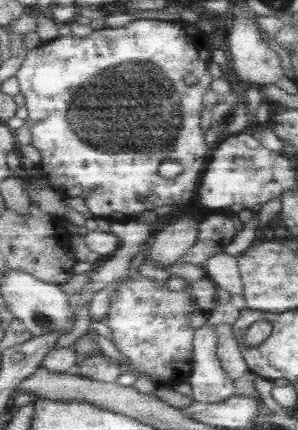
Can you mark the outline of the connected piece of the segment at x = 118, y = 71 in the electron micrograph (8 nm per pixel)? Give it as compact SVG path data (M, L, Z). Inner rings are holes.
M135 20L122 28L103 28L102 30L95 30L87 37L76 37L75 35L66 35L66 36L57 36L55 39L48 41L47 43L43 43L40 47L29 49L28 53L24 56L24 61L20 65L20 69L17 71L16 76L19 80L20 92L21 95L25 99L25 107L27 108L27 118L25 119L25 124L30 129L32 133L32 141L31 144L38 150L41 155L40 159L37 161L41 167L43 177L50 182L51 186L58 192L61 192L66 197L77 198L77 196L86 196L84 198L85 205L88 210L95 215L95 217L102 217L103 219L109 220L111 222L115 222L119 220L120 222L127 222L128 220L134 220L134 218L142 212L146 210L153 210L157 208L157 206L173 206L175 204L184 204L187 203L188 200L193 198L193 194L195 194L195 190L197 190L197 182L199 180L199 170L204 172L206 170L206 165L209 163L207 160L207 154L209 154L210 148L206 141L205 132L203 132L203 128L201 128L201 111L203 110L203 96L207 94L207 91L211 89L211 81L214 80L213 76L211 76L211 72L209 72L209 62L211 62L211 54L213 54L214 46L212 45L212 40L210 39L210 34L201 32L199 28L196 27L196 24L184 23L183 21L168 21L165 22L163 20ZM189 74L193 74L193 76L197 77L197 83L189 86L189 84L185 84L185 76L189 76ZM165 160L174 160L175 162L179 162L182 165L182 173L178 175L176 178L170 180L161 180L161 182L165 182L164 184L150 184L149 182L157 182L157 170L159 170L159 166L165 162Z

